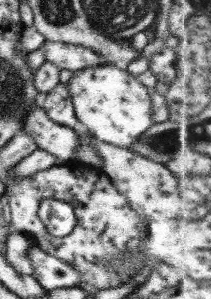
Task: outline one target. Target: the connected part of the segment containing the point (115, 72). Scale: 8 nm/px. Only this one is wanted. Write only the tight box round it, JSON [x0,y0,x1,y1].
[67,63,156,149]

